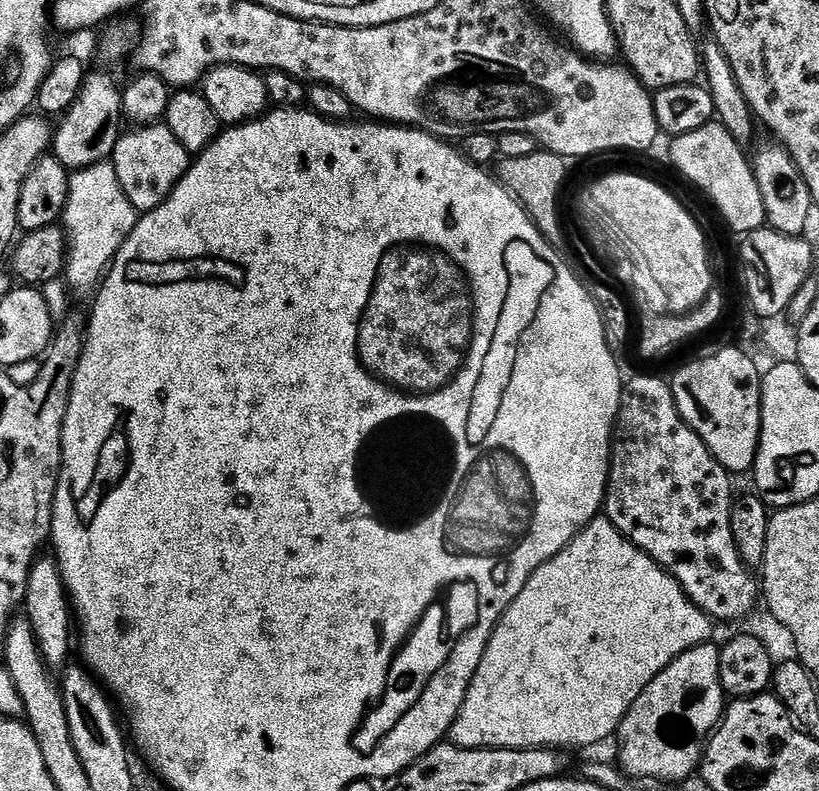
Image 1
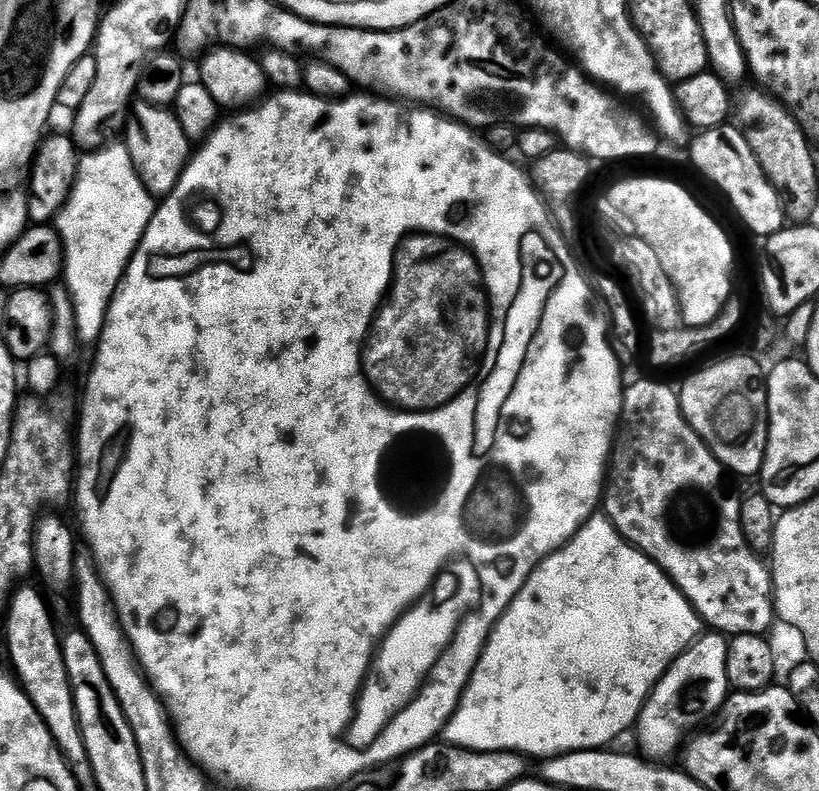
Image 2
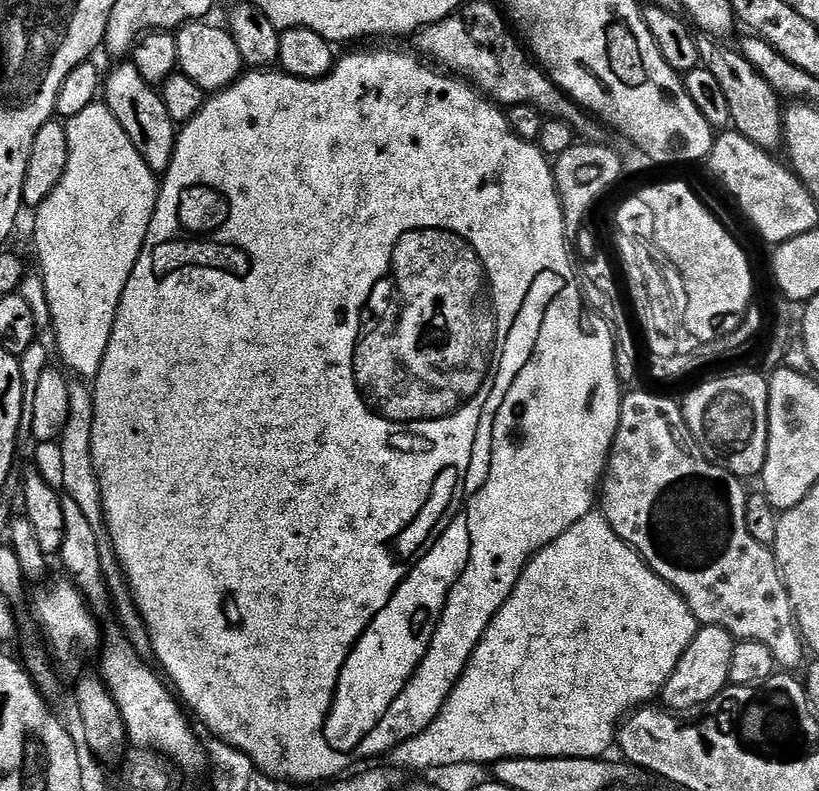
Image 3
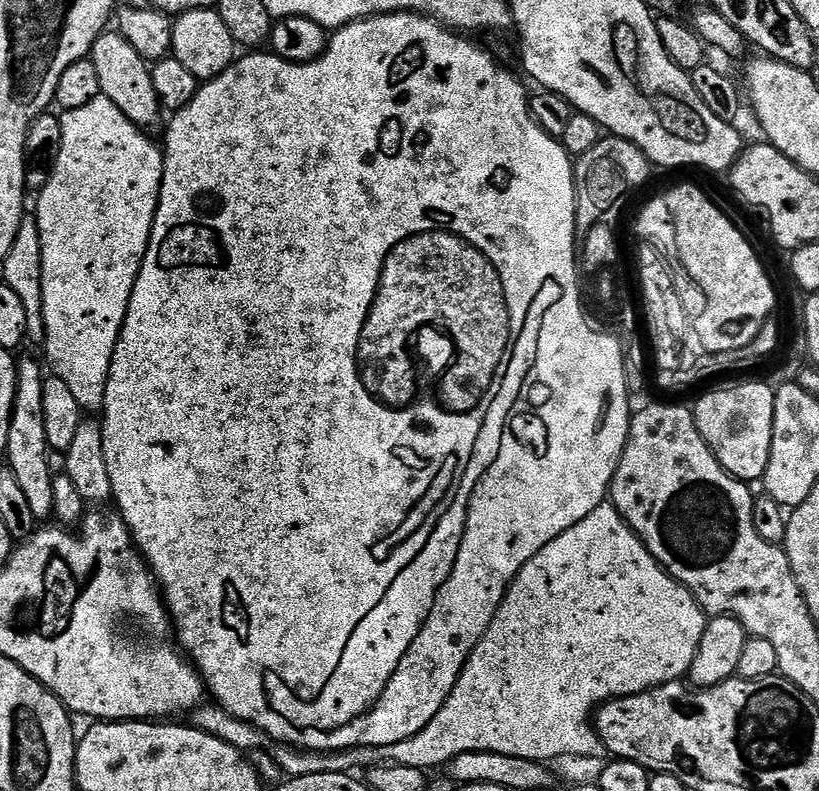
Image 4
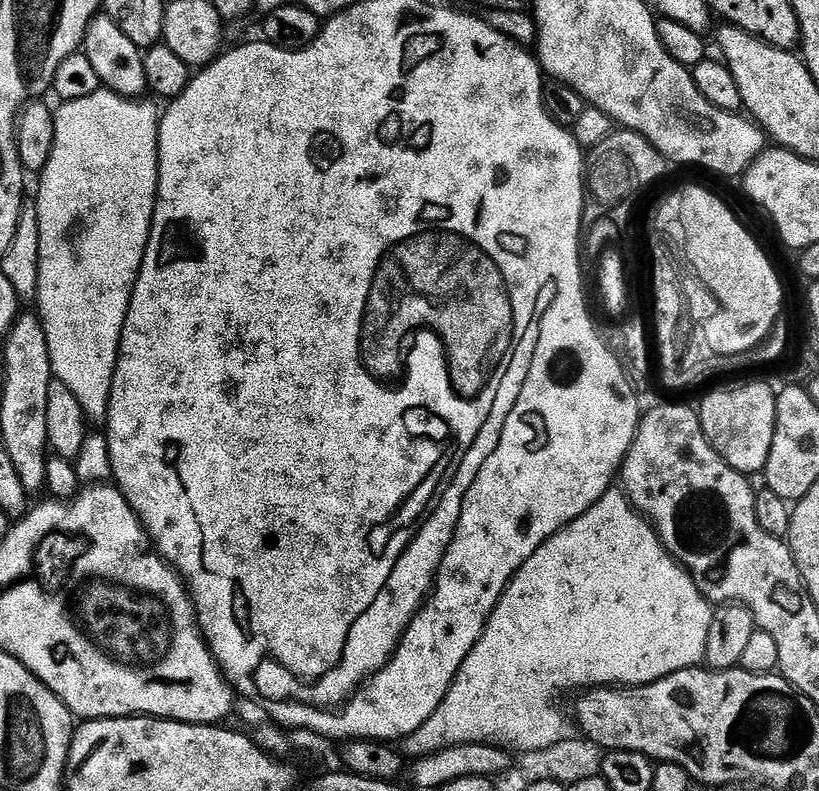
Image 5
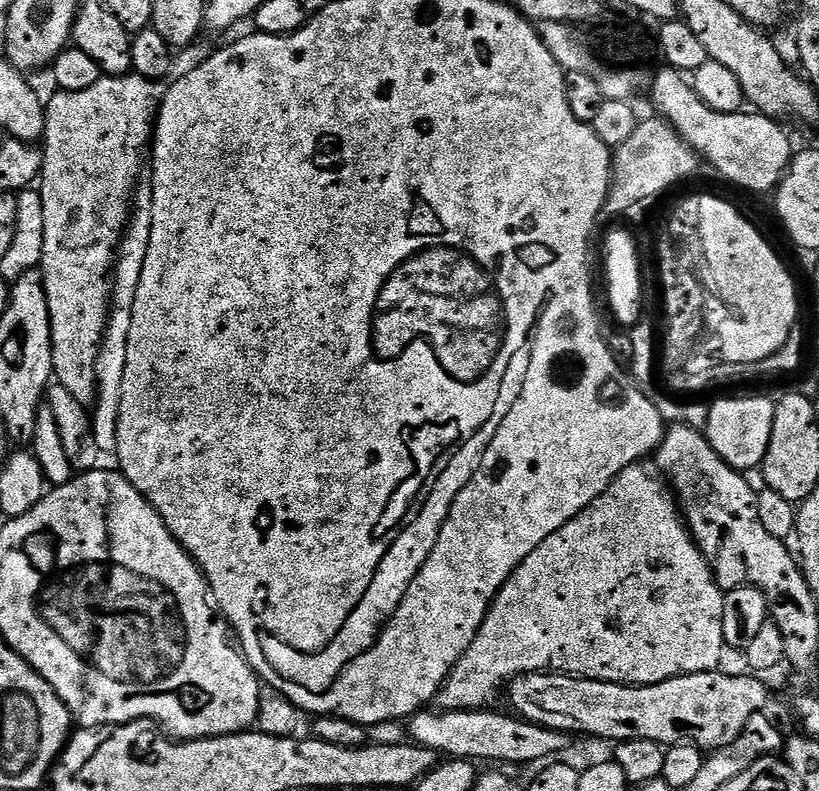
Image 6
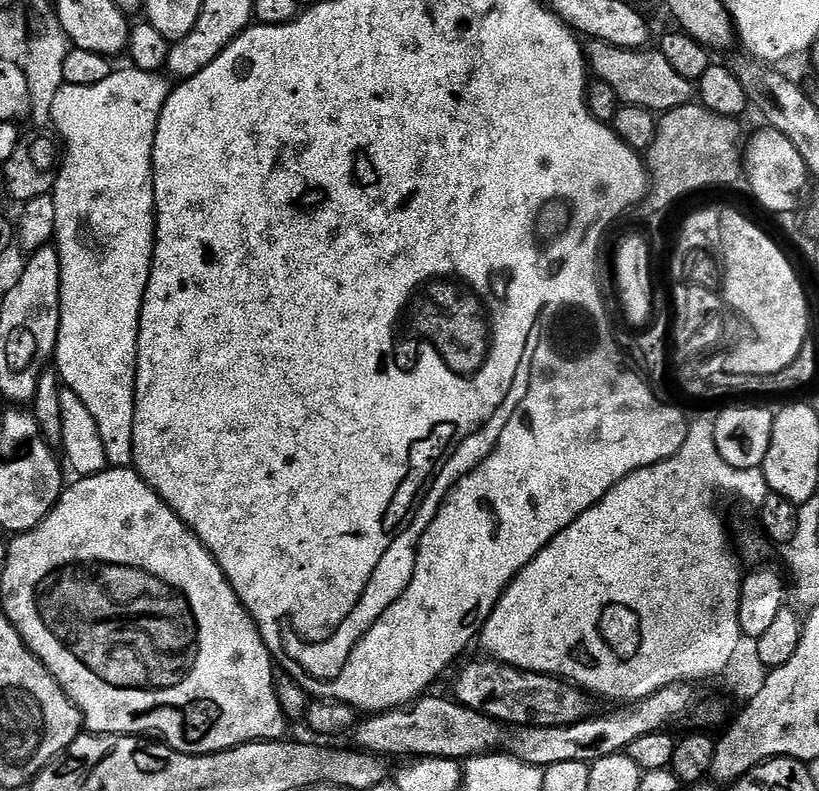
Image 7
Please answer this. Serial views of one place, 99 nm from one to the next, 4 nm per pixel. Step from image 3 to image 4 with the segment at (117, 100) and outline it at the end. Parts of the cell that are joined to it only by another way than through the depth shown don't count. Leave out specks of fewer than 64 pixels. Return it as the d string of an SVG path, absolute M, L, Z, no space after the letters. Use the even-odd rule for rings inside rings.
M106 30L96 39L90 59L98 70L100 94L110 98L110 102L114 102L114 106L118 106L118 110L130 118L130 122L145 130L152 130L160 120L162 109L158 94L154 94L149 61L144 60L142 54L138 54L138 50L134 50L134 46L130 46L130 42L126 42L126 38L116 30Z

